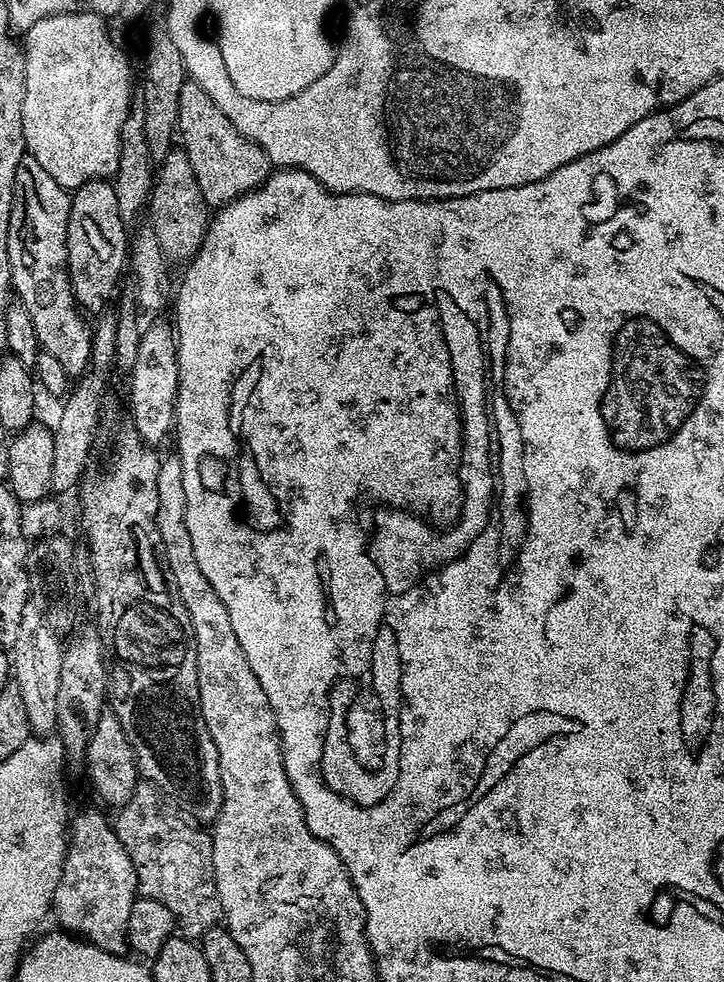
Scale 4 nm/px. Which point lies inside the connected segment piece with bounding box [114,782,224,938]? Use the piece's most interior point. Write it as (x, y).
(173, 861)

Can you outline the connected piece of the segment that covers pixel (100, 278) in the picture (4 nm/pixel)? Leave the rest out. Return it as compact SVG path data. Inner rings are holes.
M107 179L91 180L71 193L72 205L68 219L68 277L72 283L72 293L77 304L88 314L97 314L107 307L112 300L112 291L120 280L120 275L126 272L126 261L129 259L130 232L126 227L122 214L118 214L118 199L115 186Z

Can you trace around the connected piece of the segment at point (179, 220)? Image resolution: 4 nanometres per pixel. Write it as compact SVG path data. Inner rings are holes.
M173 147L159 165L153 190L146 205L147 223L152 226L167 259L172 262L191 260L206 238L209 219L210 206L202 198L189 156L181 147Z

